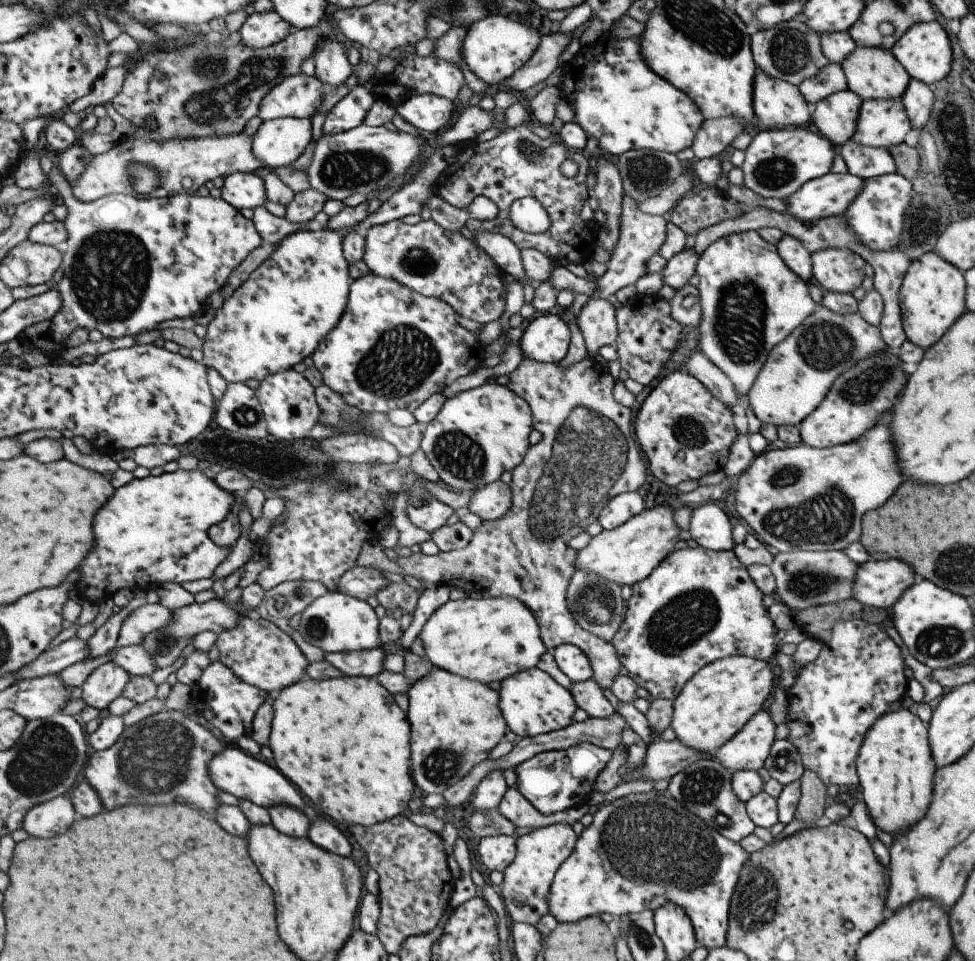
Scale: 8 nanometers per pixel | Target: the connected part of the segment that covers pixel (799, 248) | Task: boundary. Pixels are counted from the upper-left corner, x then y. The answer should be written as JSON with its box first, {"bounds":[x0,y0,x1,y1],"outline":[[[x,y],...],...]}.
{"bounds":[776,234,812,281],"outline":[[[782,234],[776,243],[777,254],[785,263],[785,266],[792,270],[801,280],[812,281],[810,252],[791,235]]]}

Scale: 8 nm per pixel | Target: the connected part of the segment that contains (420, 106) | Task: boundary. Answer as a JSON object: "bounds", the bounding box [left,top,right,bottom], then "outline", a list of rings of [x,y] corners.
{"bounds":[395,95,454,136],"outline":[[[413,95],[395,107],[405,122],[430,136],[451,123],[454,110],[454,101],[437,95]]]}

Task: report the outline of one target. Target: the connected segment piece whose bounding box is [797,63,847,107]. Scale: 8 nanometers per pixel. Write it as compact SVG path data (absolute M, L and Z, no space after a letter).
M829 63L825 65L815 76L801 81L797 88L803 100L810 106L830 94L847 90L846 78L841 65Z

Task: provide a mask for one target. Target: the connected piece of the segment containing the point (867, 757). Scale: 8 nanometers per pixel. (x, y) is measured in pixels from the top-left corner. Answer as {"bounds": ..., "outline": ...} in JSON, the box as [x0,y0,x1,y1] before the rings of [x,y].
{"bounds":[855,711,933,836],"outline":[[[910,711],[881,715],[865,733],[855,761],[858,788],[875,828],[890,836],[905,832],[925,814],[931,802],[933,760],[926,724]]]}

